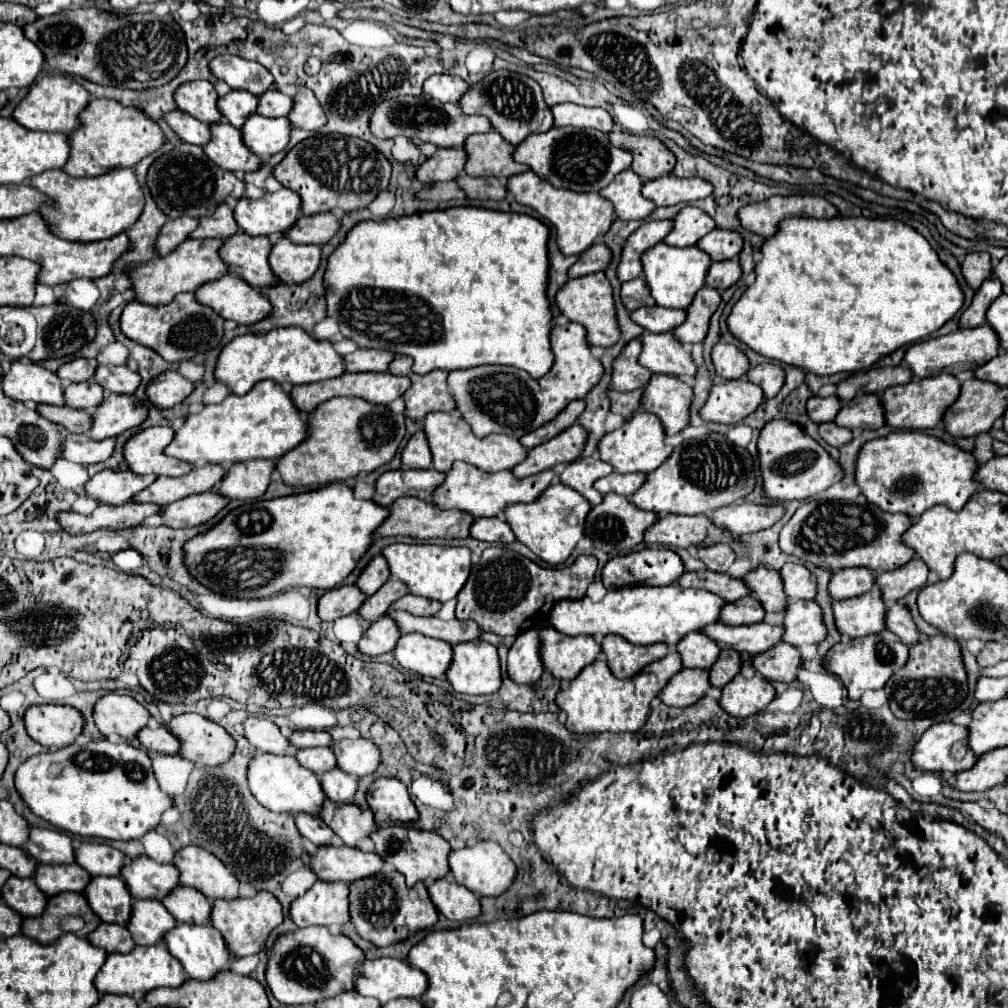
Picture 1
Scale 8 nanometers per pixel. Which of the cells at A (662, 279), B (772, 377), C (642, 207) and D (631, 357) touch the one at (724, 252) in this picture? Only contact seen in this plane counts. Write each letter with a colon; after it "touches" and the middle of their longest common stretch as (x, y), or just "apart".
A: touches (705, 251)
B: apart
C: apart
D: apart

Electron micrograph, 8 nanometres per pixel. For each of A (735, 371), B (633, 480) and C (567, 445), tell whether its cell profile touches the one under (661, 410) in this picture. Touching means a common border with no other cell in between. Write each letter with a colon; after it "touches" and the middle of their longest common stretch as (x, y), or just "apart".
A: apart
B: apart
C: apart

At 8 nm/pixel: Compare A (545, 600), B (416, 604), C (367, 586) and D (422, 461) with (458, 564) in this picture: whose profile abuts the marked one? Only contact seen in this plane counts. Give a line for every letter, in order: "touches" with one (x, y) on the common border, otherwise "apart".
A: touches (466, 581)
B: touches (425, 597)
C: touches (387, 563)
D: apart

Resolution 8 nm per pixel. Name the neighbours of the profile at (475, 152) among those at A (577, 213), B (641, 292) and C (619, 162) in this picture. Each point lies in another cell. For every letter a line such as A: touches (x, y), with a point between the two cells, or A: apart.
A: touches (517, 174)
B: apart
C: touches (518, 161)

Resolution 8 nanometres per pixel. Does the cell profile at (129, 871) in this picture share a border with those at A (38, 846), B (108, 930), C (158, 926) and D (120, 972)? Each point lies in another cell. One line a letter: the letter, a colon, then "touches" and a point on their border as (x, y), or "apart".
A: apart
B: apart
C: touches (147, 898)
D: apart

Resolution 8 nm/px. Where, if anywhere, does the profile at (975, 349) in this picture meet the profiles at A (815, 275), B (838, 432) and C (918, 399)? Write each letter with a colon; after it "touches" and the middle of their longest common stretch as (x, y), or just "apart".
A: touches (919, 340)
B: apart
C: touches (927, 377)

